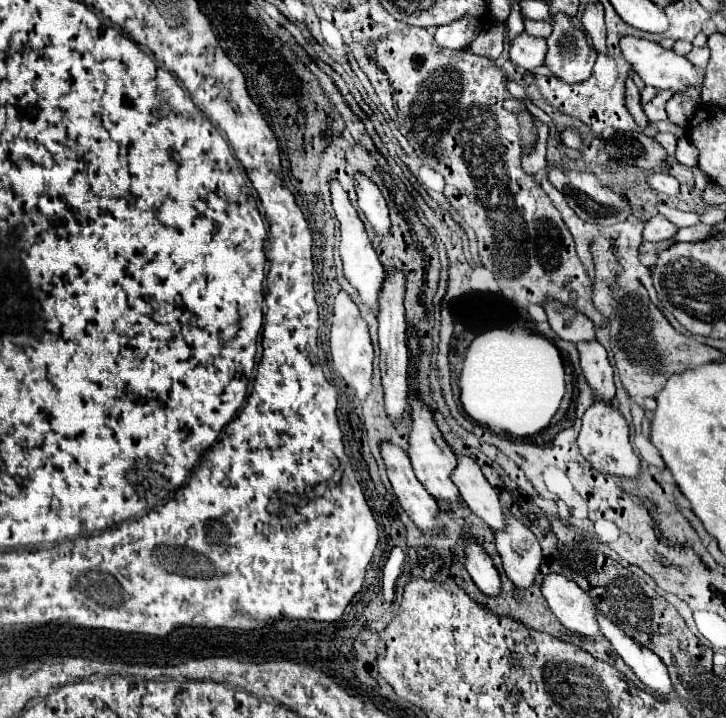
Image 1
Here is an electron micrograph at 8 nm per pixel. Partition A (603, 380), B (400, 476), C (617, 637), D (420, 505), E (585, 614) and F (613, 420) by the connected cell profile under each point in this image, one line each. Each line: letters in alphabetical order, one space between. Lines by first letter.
A
B D
C
E
F

